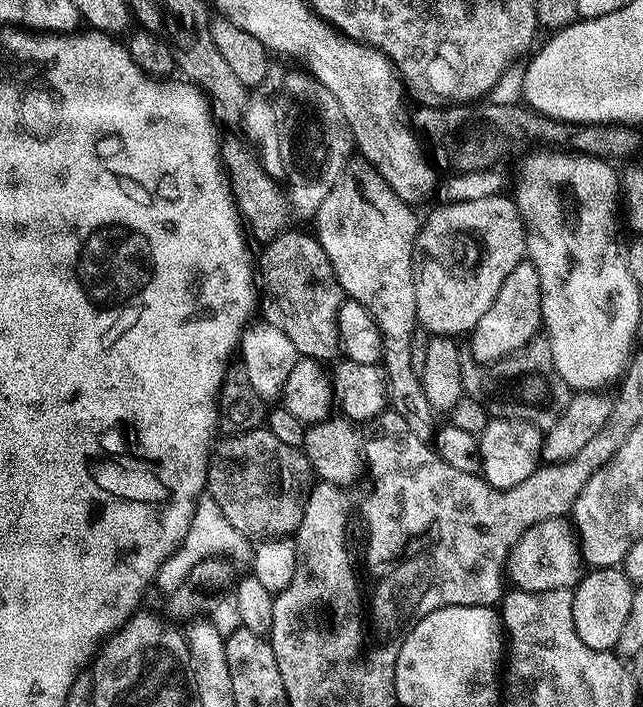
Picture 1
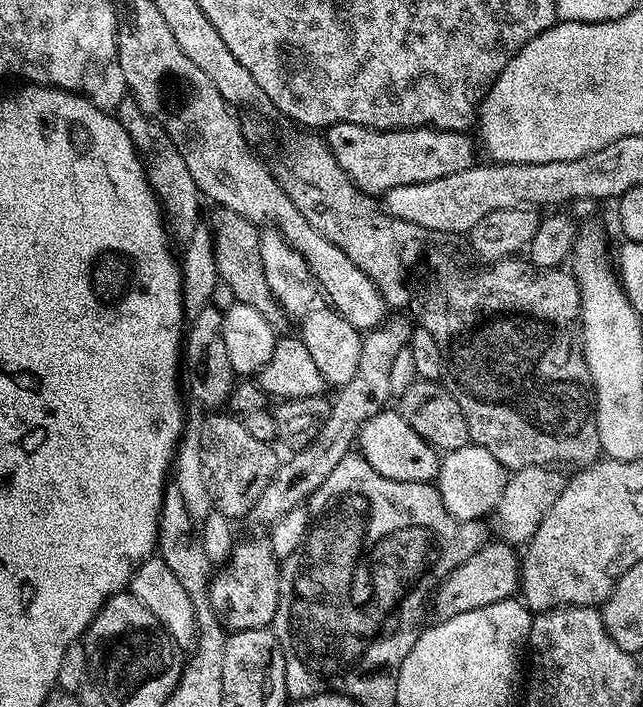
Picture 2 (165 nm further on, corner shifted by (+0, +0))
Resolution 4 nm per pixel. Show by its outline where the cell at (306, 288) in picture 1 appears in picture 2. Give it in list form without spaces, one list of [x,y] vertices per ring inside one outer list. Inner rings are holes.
[[[217,207],[215,211],[210,227],[215,244],[217,270],[223,287],[232,291],[231,299],[235,303],[254,306],[254,310],[258,310],[258,314],[265,316],[272,325],[279,325],[282,311],[271,290],[267,288],[266,276],[263,274],[261,229],[229,208]]]

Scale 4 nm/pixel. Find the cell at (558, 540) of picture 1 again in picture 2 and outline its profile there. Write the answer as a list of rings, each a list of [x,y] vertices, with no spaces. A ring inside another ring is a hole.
[[[503,542],[485,543],[483,548],[476,551],[473,556],[466,558],[462,566],[447,576],[436,587],[430,600],[430,608],[437,612],[440,620],[454,618],[454,614],[466,614],[466,610],[482,610],[482,606],[490,606],[494,602],[513,599],[520,586],[521,561],[514,553],[513,545]]]

